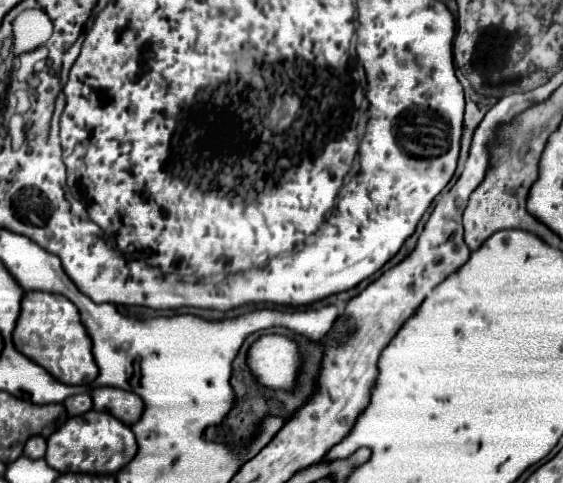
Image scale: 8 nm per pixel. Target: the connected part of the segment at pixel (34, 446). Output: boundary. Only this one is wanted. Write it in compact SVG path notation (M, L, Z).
M44 436L28 438L28 442L24 446L24 454L28 454L28 458L42 458L44 452L46 452L46 438Z

